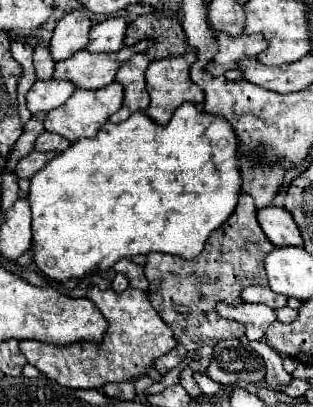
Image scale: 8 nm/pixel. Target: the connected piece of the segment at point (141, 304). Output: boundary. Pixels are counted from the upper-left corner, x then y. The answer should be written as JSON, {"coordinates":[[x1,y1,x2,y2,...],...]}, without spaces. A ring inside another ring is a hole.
{"coordinates":[[90,286,88,298,100,308,104,318,108,320,108,330,100,344,76,342,70,346,54,346,54,344,42,344,36,340,20,342,20,350,24,352,26,360,42,374,46,374,50,380,74,390,76,388,98,390,108,382,126,382,126,380,136,380,140,376,146,376,148,368,154,366,156,358,176,348,176,338,172,330,164,324,164,320,152,308,146,292,128,288,122,294,116,294,112,288,102,292,100,288]]}

